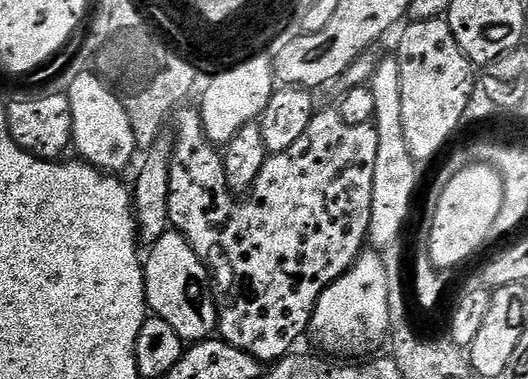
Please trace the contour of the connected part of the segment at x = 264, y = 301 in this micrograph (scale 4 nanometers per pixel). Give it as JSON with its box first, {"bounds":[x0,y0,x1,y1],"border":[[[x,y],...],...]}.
{"bounds":[168,106,378,362],"border":[[[184,106],[175,113],[176,132],[174,131],[174,143],[172,145],[172,157],[170,158],[170,206],[168,207],[168,222],[175,231],[181,232],[190,242],[194,254],[210,269],[214,277],[214,295],[216,297],[216,314],[218,317],[218,336],[230,346],[238,350],[246,350],[254,359],[261,362],[279,362],[293,351],[292,348],[300,340],[300,335],[309,331],[312,322],[312,312],[316,308],[318,298],[329,288],[342,274],[346,274],[356,263],[360,253],[365,251],[369,243],[368,231],[370,230],[370,218],[374,206],[374,166],[378,162],[378,130],[375,123],[362,126],[350,126],[342,118],[339,107],[321,107],[312,116],[310,126],[306,126],[302,138],[290,146],[290,150],[282,150],[269,155],[257,180],[252,184],[251,191],[243,197],[241,204],[235,204],[233,193],[229,191],[224,169],[224,157],[213,145],[208,143],[199,107]]]}

